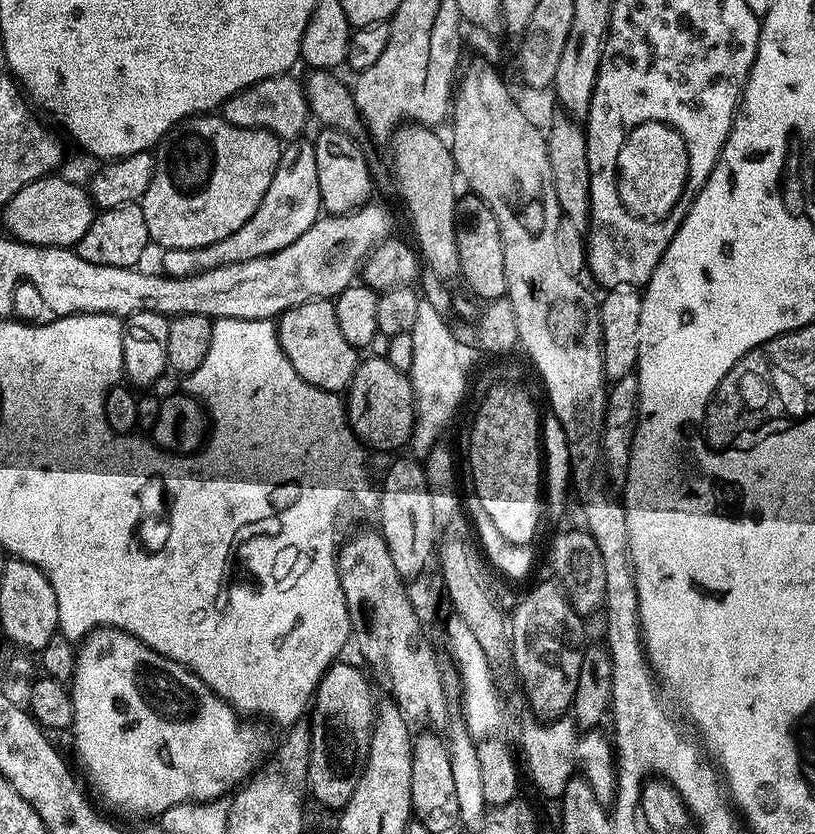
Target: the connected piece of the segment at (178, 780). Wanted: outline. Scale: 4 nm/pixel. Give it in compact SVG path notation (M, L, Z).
M103 626L95 628L79 645L76 653L76 669L73 670L70 681L70 691L74 702L74 718L70 729L72 744L76 747L76 756L80 759L81 766L88 771L93 786L100 788L100 796L106 803L113 804L116 808L125 808L128 812L145 812L148 818L159 817L161 812L179 804L216 802L224 798L224 795L227 797L233 790L239 789L253 775L254 770L261 767L260 759L268 748L267 734L256 724L240 725L241 717L236 709L231 708L221 696L214 695L189 668L184 668L178 662L158 654L133 633L123 632L117 628Z

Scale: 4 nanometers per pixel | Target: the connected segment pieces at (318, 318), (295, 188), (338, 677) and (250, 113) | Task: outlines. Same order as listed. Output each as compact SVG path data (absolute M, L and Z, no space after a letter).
M307 300L290 310L286 310L275 321L278 342L290 358L290 366L310 382L327 392L343 393L352 384L361 357L358 349L350 346L338 327L338 314L332 300Z
M288 184L288 200L262 198L258 210L247 220L245 226L242 226L242 230L224 238L222 242L214 242L210 246L194 247L190 250L165 249L161 253L163 255L161 271L174 278L196 276L218 266L232 265L276 253L304 234L319 219L321 212L321 190L318 189L318 184Z
M343 662L329 666L316 687L314 703L310 708L312 741L306 788L312 791L318 803L335 810L343 810L346 802L350 802L350 794L354 794L354 786L358 786L358 778L362 778L368 764L368 747L377 700L372 693L371 682L364 677L365 669L360 668Z
M292 74L271 76L246 90L242 90L237 96L231 96L222 105L222 115L234 126L243 128L261 128L280 137L281 141L291 142L303 137L304 127L310 121L310 109L308 96L304 93L303 83L295 80Z

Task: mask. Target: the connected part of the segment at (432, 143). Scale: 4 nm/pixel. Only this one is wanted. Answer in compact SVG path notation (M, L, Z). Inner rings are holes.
M408 124L397 129L390 147L400 194L416 238L417 251L431 275L443 282L460 276L461 259L454 231L454 210L458 199L458 173L451 147L427 125Z

